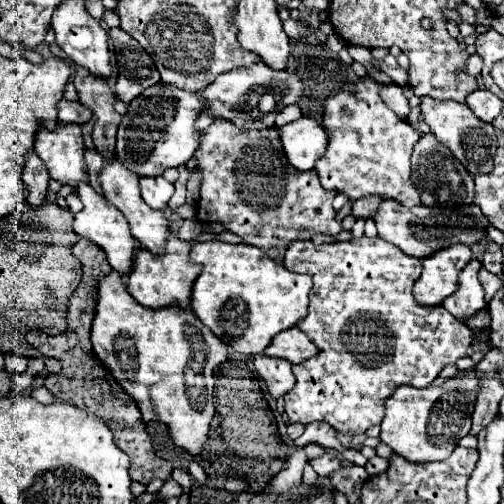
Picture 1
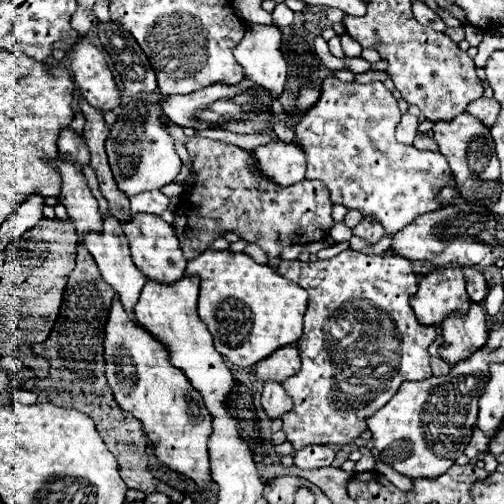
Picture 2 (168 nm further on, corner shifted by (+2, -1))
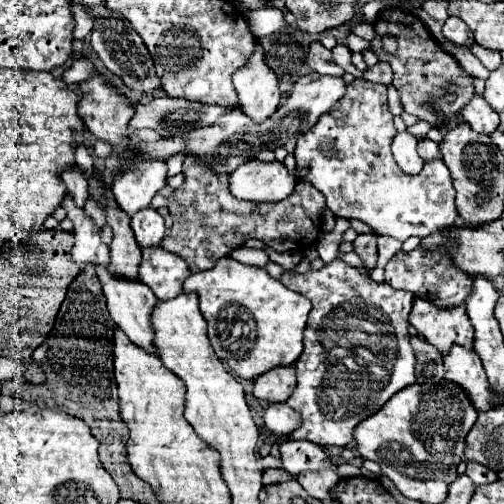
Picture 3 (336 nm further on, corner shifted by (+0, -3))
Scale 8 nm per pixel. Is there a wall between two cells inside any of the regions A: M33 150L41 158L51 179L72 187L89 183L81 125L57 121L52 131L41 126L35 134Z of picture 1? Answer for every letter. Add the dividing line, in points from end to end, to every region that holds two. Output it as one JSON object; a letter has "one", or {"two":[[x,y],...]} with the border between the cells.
{"A":"one"}

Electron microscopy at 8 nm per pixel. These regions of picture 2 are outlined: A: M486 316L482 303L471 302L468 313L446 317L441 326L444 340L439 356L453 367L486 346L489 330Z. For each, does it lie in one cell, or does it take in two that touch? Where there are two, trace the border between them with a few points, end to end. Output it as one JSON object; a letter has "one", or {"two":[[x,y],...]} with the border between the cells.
{"A":"one"}

